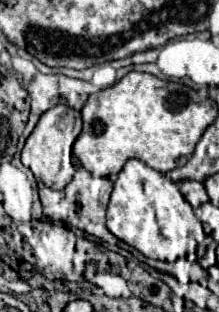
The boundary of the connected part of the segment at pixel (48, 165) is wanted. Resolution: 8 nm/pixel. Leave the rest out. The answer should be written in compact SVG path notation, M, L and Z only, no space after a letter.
M58 104L52 110L44 112L28 136L24 148L22 148L22 164L32 170L32 174L44 182L52 190L62 190L74 176L74 166L72 166L72 144L80 136L82 130L82 118L80 112L72 110L70 106Z

